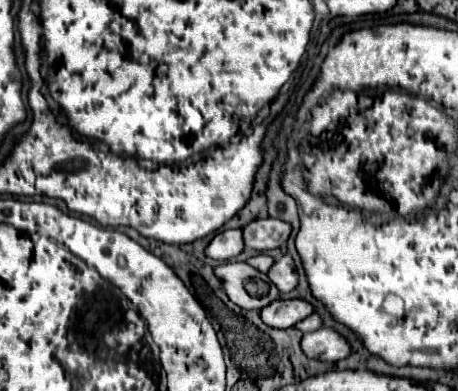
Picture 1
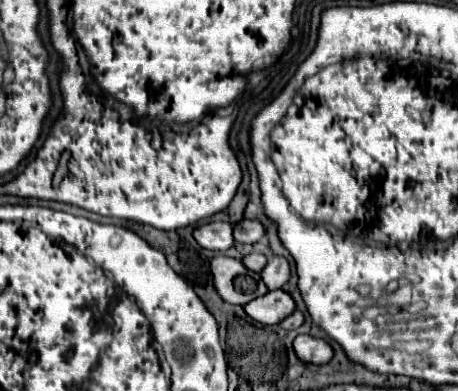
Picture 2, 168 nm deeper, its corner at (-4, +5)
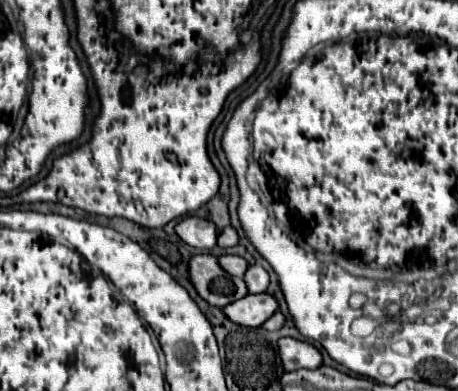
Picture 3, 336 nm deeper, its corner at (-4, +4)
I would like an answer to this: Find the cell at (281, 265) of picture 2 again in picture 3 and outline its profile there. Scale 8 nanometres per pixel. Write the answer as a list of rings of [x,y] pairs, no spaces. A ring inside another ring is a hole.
[[[252,264],[252,266],[248,266],[248,270],[244,274],[244,282],[248,286],[248,292],[256,294],[256,292],[266,292],[270,278],[268,278],[268,272],[262,266]]]

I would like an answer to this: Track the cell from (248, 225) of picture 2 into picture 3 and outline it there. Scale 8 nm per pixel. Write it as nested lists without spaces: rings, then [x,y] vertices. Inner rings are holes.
[[[226,226],[220,234],[218,234],[218,246],[220,248],[230,248],[230,246],[236,246],[238,244],[238,236],[236,236],[236,230],[232,226]]]

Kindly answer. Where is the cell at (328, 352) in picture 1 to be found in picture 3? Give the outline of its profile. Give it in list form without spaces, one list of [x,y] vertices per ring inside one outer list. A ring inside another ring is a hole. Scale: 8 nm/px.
[[[280,338],[278,354],[280,354],[284,370],[300,370],[300,368],[312,370],[322,364],[322,356],[312,344],[296,340],[296,338]]]

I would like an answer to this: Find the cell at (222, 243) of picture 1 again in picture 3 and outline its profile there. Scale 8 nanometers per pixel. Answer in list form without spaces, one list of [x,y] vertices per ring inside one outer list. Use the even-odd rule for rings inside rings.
[[[188,216],[180,220],[174,230],[188,246],[198,250],[212,250],[218,240],[216,226],[210,220],[198,218],[198,216]]]

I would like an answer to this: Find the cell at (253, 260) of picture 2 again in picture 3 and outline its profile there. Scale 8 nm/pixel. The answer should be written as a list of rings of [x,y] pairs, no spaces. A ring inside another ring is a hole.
[[[224,254],[224,256],[218,256],[220,260],[220,266],[224,272],[232,274],[232,276],[242,276],[246,272],[246,260],[240,258],[240,256],[230,256],[230,254]]]

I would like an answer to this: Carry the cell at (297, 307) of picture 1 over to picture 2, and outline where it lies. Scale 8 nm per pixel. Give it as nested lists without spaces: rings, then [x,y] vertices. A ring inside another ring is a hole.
[[[276,289],[276,291],[268,291],[264,297],[258,297],[256,301],[250,301],[248,305],[244,305],[244,309],[258,323],[276,325],[284,317],[296,311],[296,303],[286,291]]]

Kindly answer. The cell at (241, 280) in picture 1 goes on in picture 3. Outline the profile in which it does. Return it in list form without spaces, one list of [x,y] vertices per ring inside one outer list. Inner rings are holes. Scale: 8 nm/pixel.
[[[196,254],[190,258],[188,280],[200,298],[218,308],[224,308],[226,304],[248,294],[244,280],[226,274],[212,254]]]

